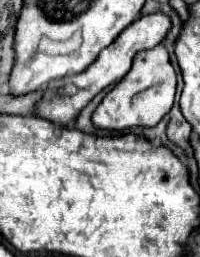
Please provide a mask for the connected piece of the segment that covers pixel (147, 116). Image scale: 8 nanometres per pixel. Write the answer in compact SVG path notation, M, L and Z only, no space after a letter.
M158 43L152 49L144 49L134 57L132 69L106 93L102 103L96 107L92 121L96 127L110 131L126 131L130 127L154 127L174 103L176 93L176 73L170 63L170 55L164 43Z

